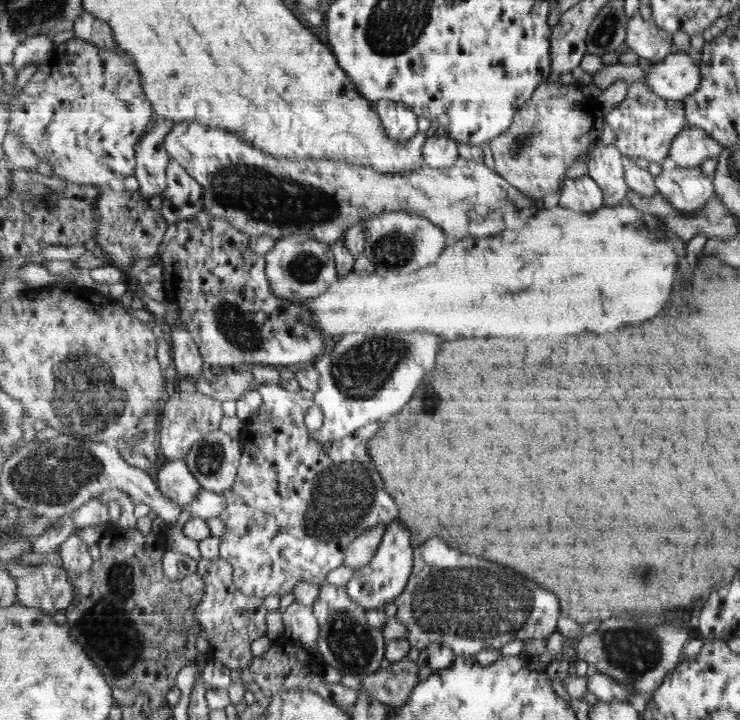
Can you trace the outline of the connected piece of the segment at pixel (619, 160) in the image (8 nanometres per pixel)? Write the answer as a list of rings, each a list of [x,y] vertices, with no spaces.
[[[599,141],[589,155],[589,175],[603,189],[605,206],[613,207],[626,202],[630,186],[625,178],[625,157],[614,144]]]

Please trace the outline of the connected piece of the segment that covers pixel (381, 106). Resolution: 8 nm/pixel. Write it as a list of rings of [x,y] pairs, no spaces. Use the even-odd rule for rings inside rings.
[[[385,99],[378,102],[377,111],[381,115],[389,140],[405,146],[421,131],[418,114],[404,102]]]

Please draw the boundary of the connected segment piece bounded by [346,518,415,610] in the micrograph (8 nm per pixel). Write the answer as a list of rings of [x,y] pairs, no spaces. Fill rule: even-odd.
[[[401,518],[387,525],[383,541],[377,549],[376,556],[369,565],[359,569],[347,584],[346,592],[364,609],[377,608],[383,610],[385,604],[395,604],[396,598],[403,594],[414,567],[414,549],[412,531]]]

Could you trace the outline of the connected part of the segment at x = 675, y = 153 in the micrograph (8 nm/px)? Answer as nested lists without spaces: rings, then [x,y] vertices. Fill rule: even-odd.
[[[689,126],[672,142],[669,158],[677,167],[693,168],[707,162],[709,158],[717,159],[723,149],[722,144],[709,138],[705,130]]]

